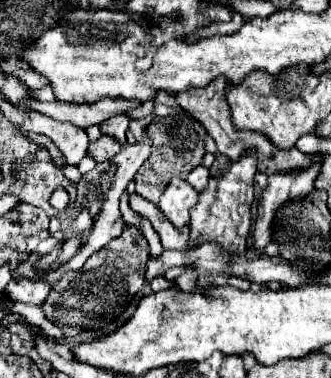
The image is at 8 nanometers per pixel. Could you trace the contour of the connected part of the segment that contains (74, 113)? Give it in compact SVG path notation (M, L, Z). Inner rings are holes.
M104 98L97 103L87 103L87 105L77 105L77 103L41 103L41 101L23 101L25 107L39 111L51 119L57 121L69 121L75 127L87 129L91 125L103 123L107 117L114 117L117 113L123 113L128 110L136 109L142 105L138 100L110 99Z

